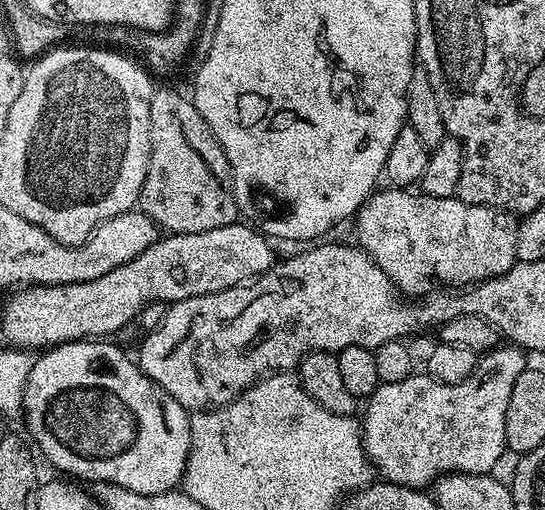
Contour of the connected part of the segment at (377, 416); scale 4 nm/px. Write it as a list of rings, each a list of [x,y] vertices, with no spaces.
[[[500,344],[477,361],[476,371],[462,384],[442,384],[423,372],[413,373],[398,384],[381,384],[367,399],[362,417],[364,452],[375,473],[399,486],[428,488],[443,474],[486,474],[495,471],[496,461],[506,454],[506,408],[514,380],[526,369],[525,351],[515,344]]]

